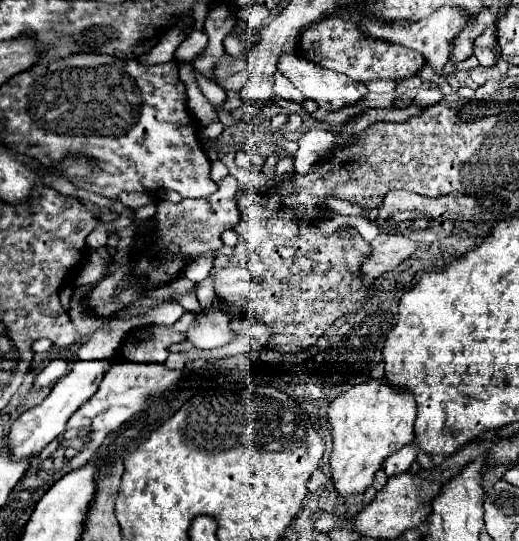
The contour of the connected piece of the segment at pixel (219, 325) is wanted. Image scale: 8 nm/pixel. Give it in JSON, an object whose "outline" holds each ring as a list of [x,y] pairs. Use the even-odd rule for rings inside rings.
{"outline":[[[211,307],[211,309],[201,311],[201,313],[195,317],[195,323],[189,327],[185,339],[187,339],[193,347],[197,347],[197,349],[215,349],[215,347],[227,345],[233,337],[235,337],[235,333],[229,329],[229,319],[227,319],[227,315],[225,315],[221,309]]]}

